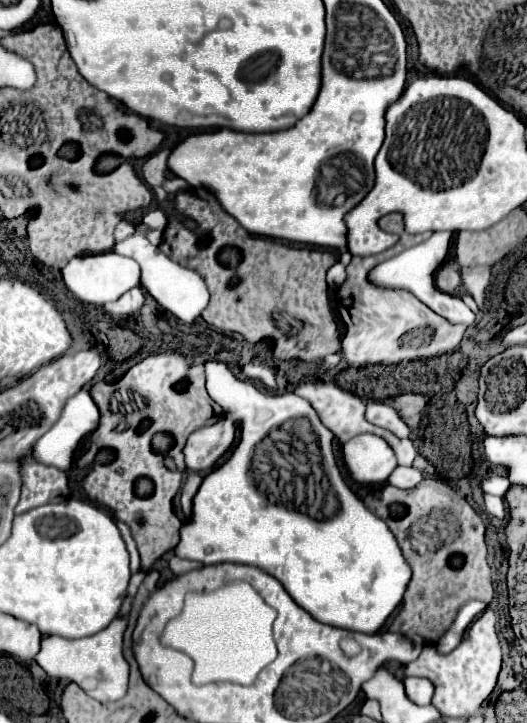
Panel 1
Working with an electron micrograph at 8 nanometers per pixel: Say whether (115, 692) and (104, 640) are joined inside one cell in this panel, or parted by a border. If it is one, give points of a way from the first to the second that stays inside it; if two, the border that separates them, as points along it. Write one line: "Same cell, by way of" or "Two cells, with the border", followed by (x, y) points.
Same cell, by way of (107, 665)

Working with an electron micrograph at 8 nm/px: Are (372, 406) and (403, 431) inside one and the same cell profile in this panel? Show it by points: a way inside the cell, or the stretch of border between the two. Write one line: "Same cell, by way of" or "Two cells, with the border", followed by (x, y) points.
Same cell, by way of (389, 416)

